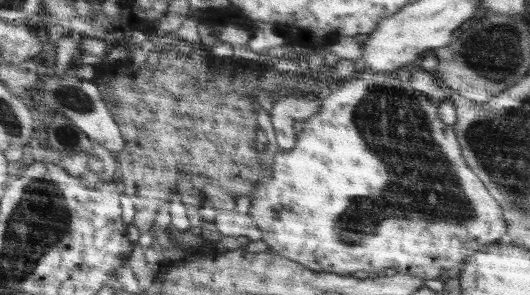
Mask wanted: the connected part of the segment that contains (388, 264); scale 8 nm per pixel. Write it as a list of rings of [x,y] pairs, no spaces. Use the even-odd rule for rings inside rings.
[[[385,73],[382,76],[378,76],[378,74],[370,74],[368,78],[350,78],[347,79],[346,82],[340,81],[336,86],[325,88],[321,93],[321,109],[318,114],[311,116],[304,120],[304,126],[301,132],[296,133],[296,142],[294,148],[289,151],[279,150],[272,159],[272,162],[269,164],[270,169],[272,169],[272,178],[268,178],[268,180],[261,180],[255,184],[256,192],[254,192],[254,198],[250,200],[250,210],[248,210],[249,217],[256,224],[256,228],[260,230],[260,237],[262,241],[264,241],[273,253],[280,255],[281,257],[287,258],[288,260],[292,260],[313,270],[314,272],[328,272],[334,273],[338,275],[352,275],[354,272],[358,272],[358,270],[362,270],[362,272],[380,272],[385,268],[393,268],[397,273],[400,274],[411,274],[412,276],[417,276],[422,279],[438,279],[442,274],[448,271],[450,268],[456,268],[458,264],[462,264],[462,260],[465,260],[466,257],[470,256],[472,253],[478,252],[480,250],[484,250],[486,246],[490,246],[490,244],[494,244],[500,242],[502,239],[506,237],[506,222],[504,222],[504,218],[502,218],[502,210],[500,210],[500,206],[496,204],[496,200],[492,200],[492,196],[488,194],[488,190],[484,188],[484,184],[474,176],[474,172],[470,172],[470,168],[466,166],[466,162],[464,162],[464,158],[462,158],[461,146],[457,141],[457,136],[455,130],[452,125],[445,124],[438,117],[437,106],[434,106],[434,103],[429,100],[428,95],[420,92],[419,90],[414,90],[411,87],[411,84],[408,82],[401,82],[400,78],[396,73]]]

